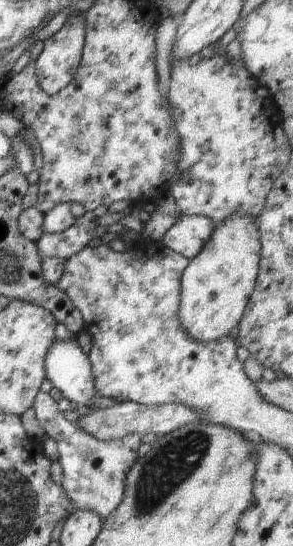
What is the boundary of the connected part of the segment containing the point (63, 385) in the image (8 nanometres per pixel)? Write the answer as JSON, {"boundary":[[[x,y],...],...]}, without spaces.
{"boundary":[[[75,337],[64,340],[53,340],[47,350],[45,361],[46,379],[52,383],[52,387],[57,387],[65,399],[81,403],[89,407],[93,396],[98,395],[94,388],[92,365],[88,355],[83,352]]]}

